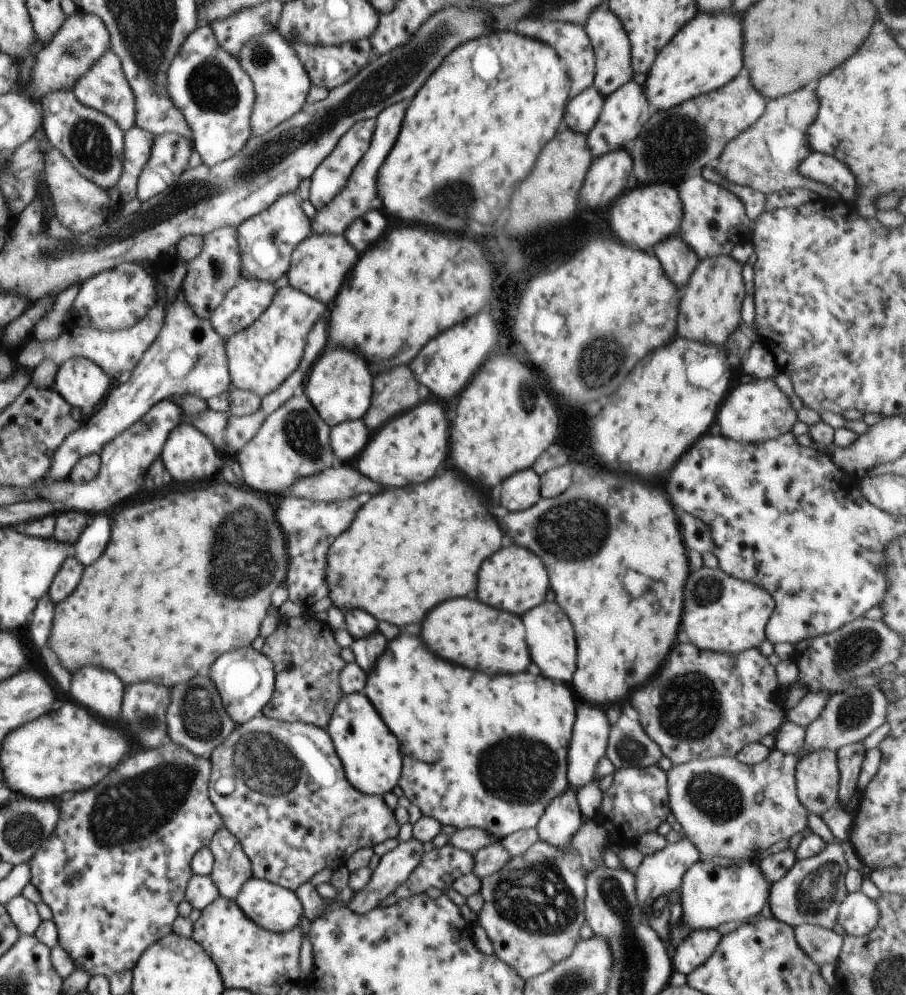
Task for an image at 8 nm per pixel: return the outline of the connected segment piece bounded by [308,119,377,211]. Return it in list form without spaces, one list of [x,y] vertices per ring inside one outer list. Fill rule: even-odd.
[[[376,119],[358,121],[346,134],[340,138],[336,148],[317,166],[311,176],[310,198],[308,199],[319,211],[337,198],[339,192],[344,190],[348,179],[356,165],[362,160],[371,145],[371,140],[376,128]]]

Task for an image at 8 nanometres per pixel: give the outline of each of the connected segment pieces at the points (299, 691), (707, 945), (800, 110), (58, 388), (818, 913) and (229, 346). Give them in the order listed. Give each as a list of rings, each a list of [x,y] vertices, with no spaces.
[[[308,612],[298,617],[281,615],[278,620],[276,630],[265,639],[261,650],[261,653],[272,661],[275,672],[275,691],[261,714],[283,723],[306,723],[325,729],[336,705],[344,696],[339,683],[342,669],[347,665],[340,657],[342,647],[335,639],[331,626],[327,622],[314,618]]]
[[[716,929],[692,931],[687,939],[677,944],[671,962],[673,970],[690,974],[712,956],[720,939],[721,934]]]
[[[806,88],[790,96],[767,101],[763,115],[726,144],[714,170],[730,184],[749,186],[766,196],[784,189],[810,189],[821,198],[841,200],[834,188],[810,180],[799,173],[802,160],[811,153],[806,130],[816,120],[816,112],[818,98],[814,92],[808,92]]]
[[[74,357],[63,362],[55,374],[53,389],[83,414],[94,414],[103,403],[113,380],[86,357]]]
[[[835,840],[834,844],[827,843],[827,848],[819,855],[797,860],[786,876],[771,886],[769,904],[773,916],[794,928],[798,925],[818,925],[832,930],[837,923],[839,904],[848,894],[844,885],[844,877],[849,870],[848,855],[845,844]]]
[[[290,285],[280,287],[272,304],[258,317],[258,320],[225,340],[232,388],[252,391],[259,397],[276,390],[299,367],[305,351],[307,336],[320,319],[328,318],[326,314],[329,312],[329,307]]]

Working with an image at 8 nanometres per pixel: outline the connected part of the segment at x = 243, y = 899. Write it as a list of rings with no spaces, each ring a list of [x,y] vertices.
[[[250,877],[235,898],[240,910],[258,926],[283,933],[300,925],[303,904],[295,891]]]

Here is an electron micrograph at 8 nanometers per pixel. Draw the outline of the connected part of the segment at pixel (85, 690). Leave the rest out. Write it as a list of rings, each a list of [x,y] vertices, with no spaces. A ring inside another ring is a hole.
[[[80,668],[72,676],[70,696],[84,708],[100,714],[106,720],[116,722],[122,712],[124,684],[108,670]]]

